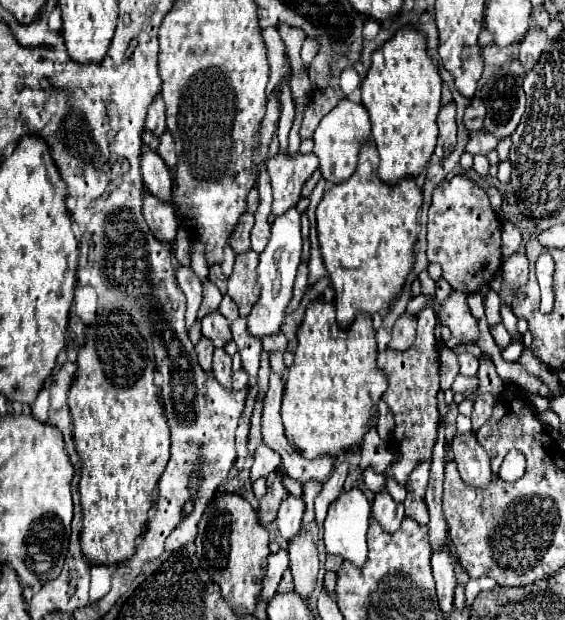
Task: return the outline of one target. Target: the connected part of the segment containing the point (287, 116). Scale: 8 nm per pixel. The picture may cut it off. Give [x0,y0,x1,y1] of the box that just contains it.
[278,87,294,151]

